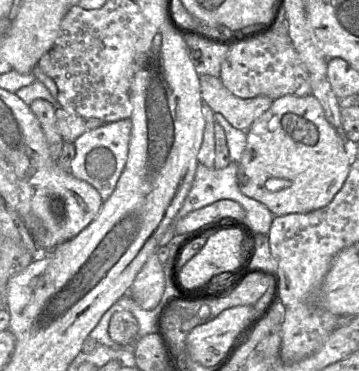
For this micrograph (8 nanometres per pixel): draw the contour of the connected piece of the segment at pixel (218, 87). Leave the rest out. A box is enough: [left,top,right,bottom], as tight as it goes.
[201,75,273,131]

